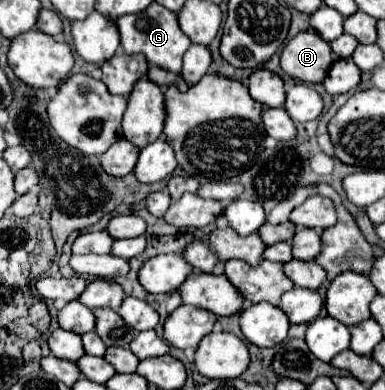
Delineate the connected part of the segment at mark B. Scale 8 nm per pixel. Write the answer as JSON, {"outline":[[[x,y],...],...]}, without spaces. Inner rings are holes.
{"outline":[[[313,29],[297,33],[281,51],[281,69],[303,83],[323,83],[333,61],[329,43],[317,37]]]}

